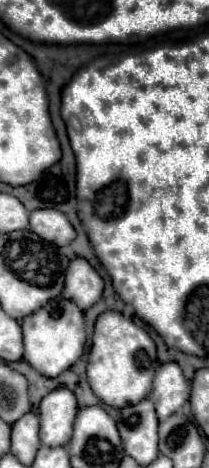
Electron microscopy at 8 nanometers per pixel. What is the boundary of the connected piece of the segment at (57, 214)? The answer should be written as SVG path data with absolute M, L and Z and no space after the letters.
M37 209L31 213L31 231L35 231L43 241L57 247L69 245L75 239L75 229L61 211Z

